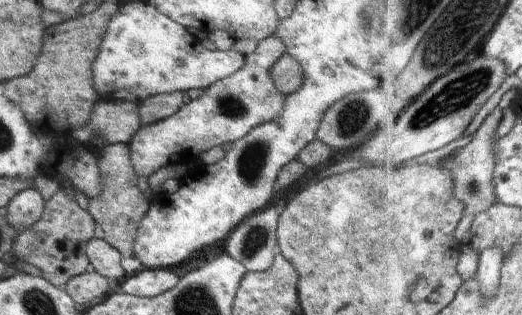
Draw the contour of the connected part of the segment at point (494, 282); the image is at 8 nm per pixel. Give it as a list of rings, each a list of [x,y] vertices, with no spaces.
[[[499,246],[485,250],[480,257],[478,275],[487,299],[494,298],[499,291],[505,260],[504,249]]]

